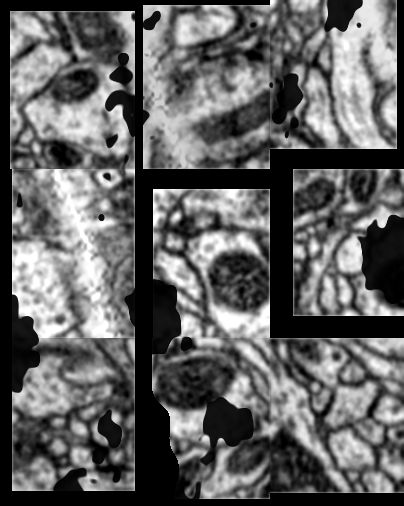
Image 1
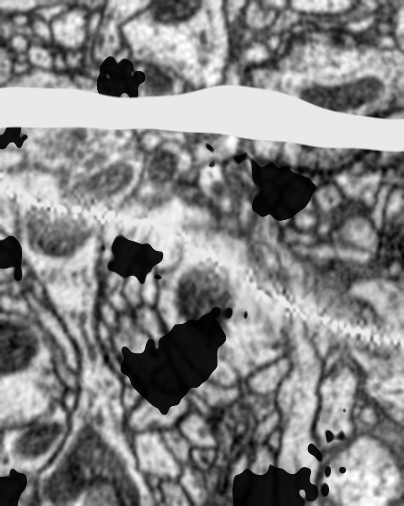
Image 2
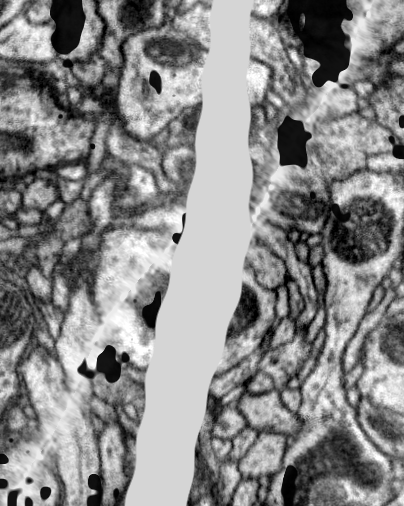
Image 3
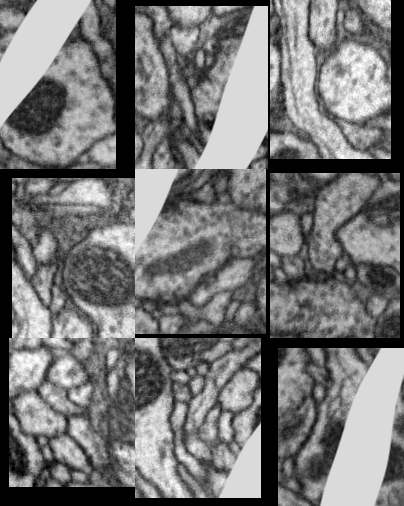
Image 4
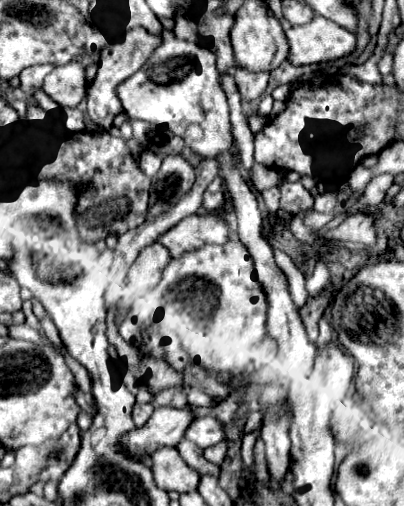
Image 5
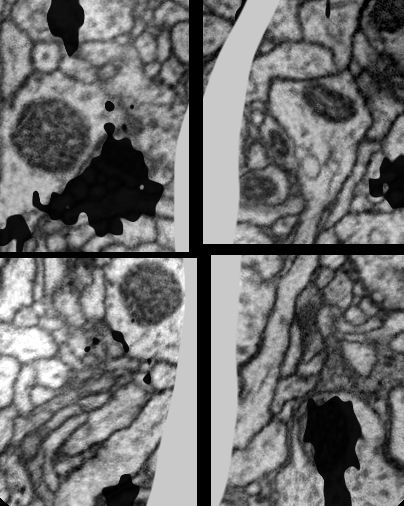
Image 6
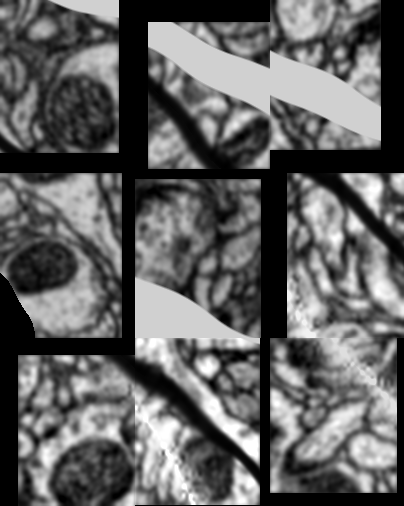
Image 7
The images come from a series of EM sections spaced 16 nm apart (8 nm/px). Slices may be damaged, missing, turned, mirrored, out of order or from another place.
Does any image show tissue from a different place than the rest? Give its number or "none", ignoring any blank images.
none

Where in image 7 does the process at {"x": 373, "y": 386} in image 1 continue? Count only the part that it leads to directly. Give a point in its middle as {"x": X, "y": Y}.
{"x": 320, "y": 446}

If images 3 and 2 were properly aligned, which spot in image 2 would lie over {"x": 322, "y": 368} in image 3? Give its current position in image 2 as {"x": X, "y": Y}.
{"x": 101, "y": 364}

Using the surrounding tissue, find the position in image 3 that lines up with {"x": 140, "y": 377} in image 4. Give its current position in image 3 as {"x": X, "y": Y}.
{"x": 350, "y": 230}

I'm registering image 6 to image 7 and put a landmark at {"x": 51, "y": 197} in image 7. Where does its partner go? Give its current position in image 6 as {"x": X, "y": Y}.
{"x": 9, "y": 166}

